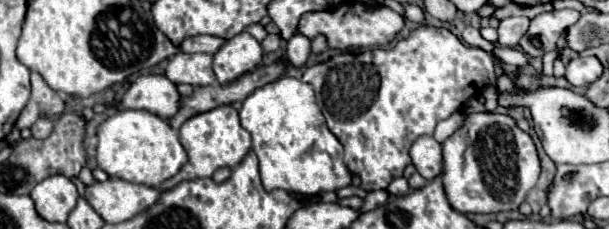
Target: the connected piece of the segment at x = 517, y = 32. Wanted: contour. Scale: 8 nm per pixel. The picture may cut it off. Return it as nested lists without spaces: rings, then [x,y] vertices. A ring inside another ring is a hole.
[[[520,16],[520,18],[504,18],[498,26],[498,42],[500,46],[508,46],[514,48],[518,46],[520,38],[528,32],[530,26],[530,18]]]

